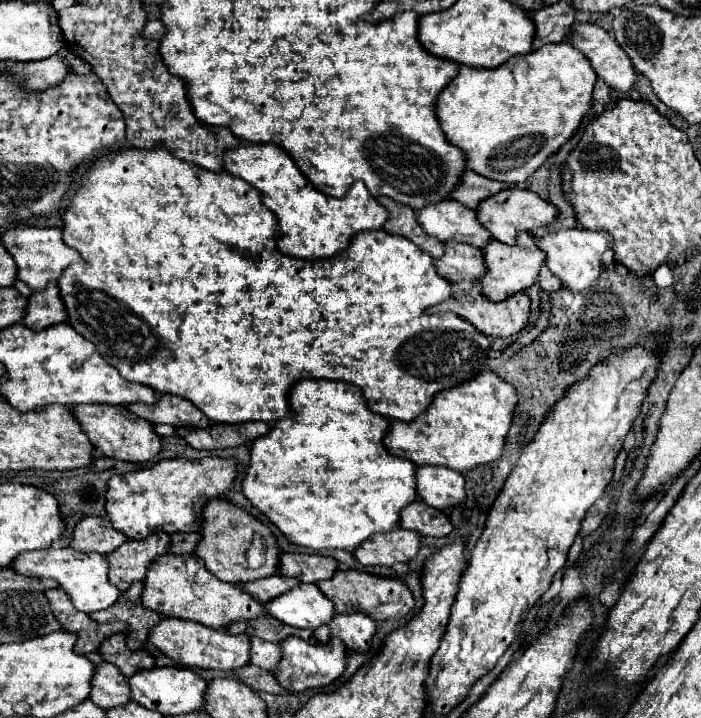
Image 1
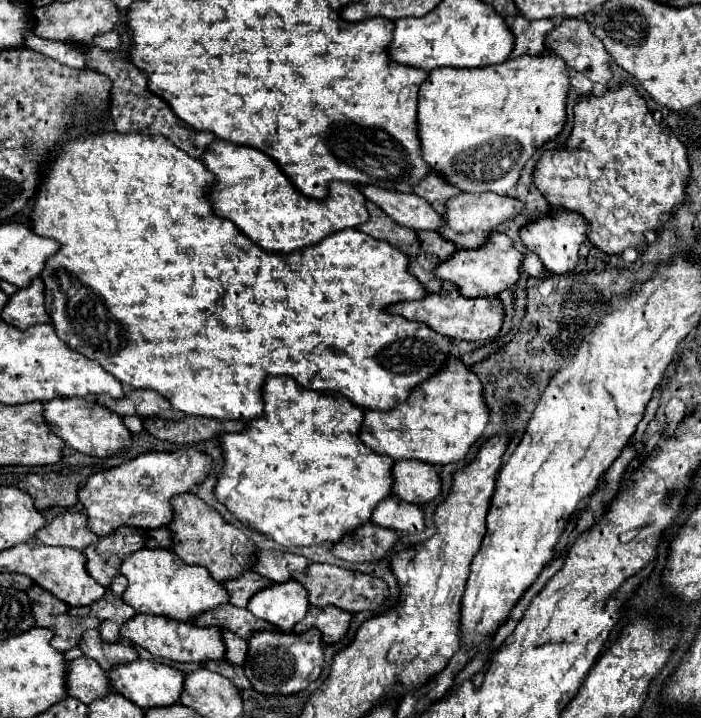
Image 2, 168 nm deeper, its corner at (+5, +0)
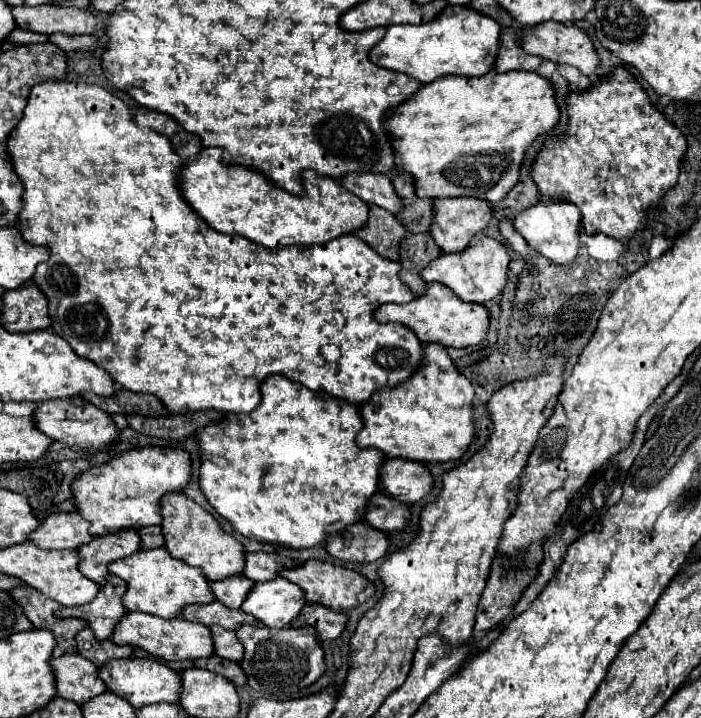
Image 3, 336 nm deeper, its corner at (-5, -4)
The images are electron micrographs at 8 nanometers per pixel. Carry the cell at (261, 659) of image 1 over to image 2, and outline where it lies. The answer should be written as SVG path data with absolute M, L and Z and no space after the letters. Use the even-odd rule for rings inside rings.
M222 629L222 633L224 633L224 645L226 645L226 661L234 665L242 665L248 651L246 641L242 637L236 637L234 633L228 633L226 629Z

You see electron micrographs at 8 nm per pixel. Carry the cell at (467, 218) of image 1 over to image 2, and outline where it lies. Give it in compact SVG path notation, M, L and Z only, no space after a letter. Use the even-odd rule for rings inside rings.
M360 185L360 191L368 201L376 203L384 213L388 213L388 217L408 229L438 231L442 225L442 217L414 193L396 193L388 189L376 189L374 185Z

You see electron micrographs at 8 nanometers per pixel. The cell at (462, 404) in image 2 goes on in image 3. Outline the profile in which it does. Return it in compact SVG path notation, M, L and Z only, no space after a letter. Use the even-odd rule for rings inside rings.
M426 345L426 361L422 361L422 369L406 381L406 385L398 385L398 389L382 389L370 405L362 405L360 413L364 419L364 429L358 433L356 441L362 447L376 447L386 457L404 457L420 463L444 463L460 459L468 445L476 437L476 423L472 417L474 411L474 385L468 377L464 377L456 363L446 353L442 345Z

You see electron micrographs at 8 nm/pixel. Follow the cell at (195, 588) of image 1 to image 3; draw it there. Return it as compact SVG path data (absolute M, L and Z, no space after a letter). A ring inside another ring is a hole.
M158 547L150 551L142 549L130 557L118 559L110 563L110 573L122 577L128 583L128 591L122 597L124 607L128 611L142 611L156 617L172 619L172 617L180 617L184 607L188 605L206 605L216 601L202 569L186 565L180 559L174 559L166 547Z

